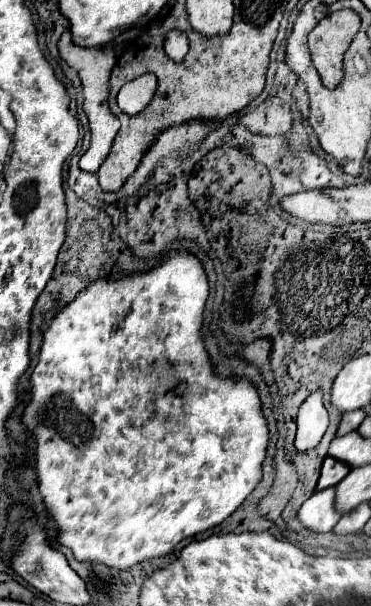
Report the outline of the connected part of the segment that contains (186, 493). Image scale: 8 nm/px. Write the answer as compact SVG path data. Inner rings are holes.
M184 249L168 251L166 257L160 261L160 265L150 271L132 273L114 281L108 277L94 281L84 291L80 291L68 305L64 305L54 315L48 329L44 331L38 365L30 375L30 383L32 383L30 399L24 405L20 421L36 441L34 455L36 455L38 491L42 495L50 519L60 529L58 531L60 545L70 547L76 561L102 563L110 569L124 571L146 559L168 555L182 539L194 537L198 533L204 533L206 529L220 525L244 503L244 499L262 481L262 463L268 451L270 429L262 413L260 391L246 377L234 379L234 377L220 377L214 373L212 361L208 361L204 339L200 335L202 319L204 319L202 311L208 299L208 291L210 291L208 277L200 259Z

